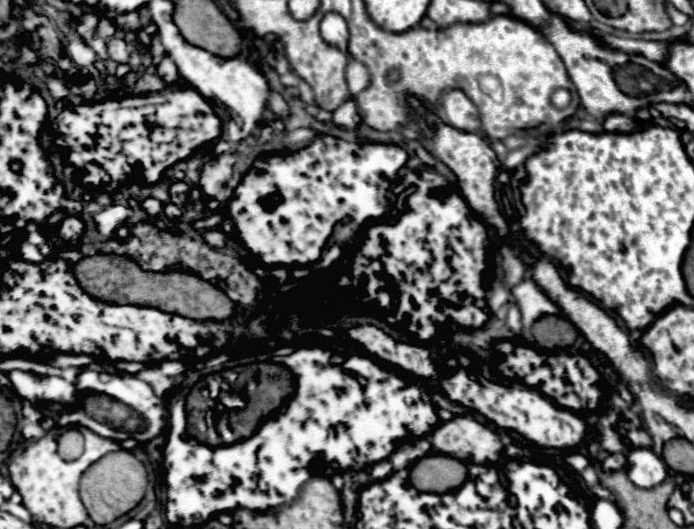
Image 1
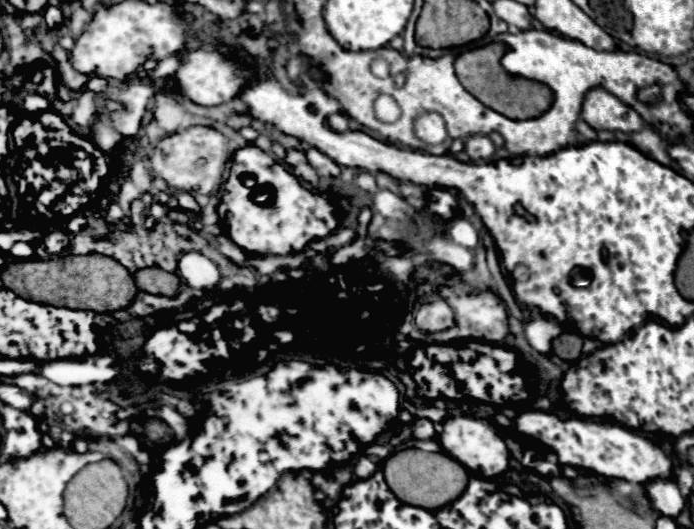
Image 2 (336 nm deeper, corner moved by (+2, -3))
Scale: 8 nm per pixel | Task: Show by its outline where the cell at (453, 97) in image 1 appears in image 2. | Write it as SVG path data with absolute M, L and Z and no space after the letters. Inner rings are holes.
M471 135L465 139L465 153L473 159L489 159L495 151L495 145L491 143L491 139L487 135Z

